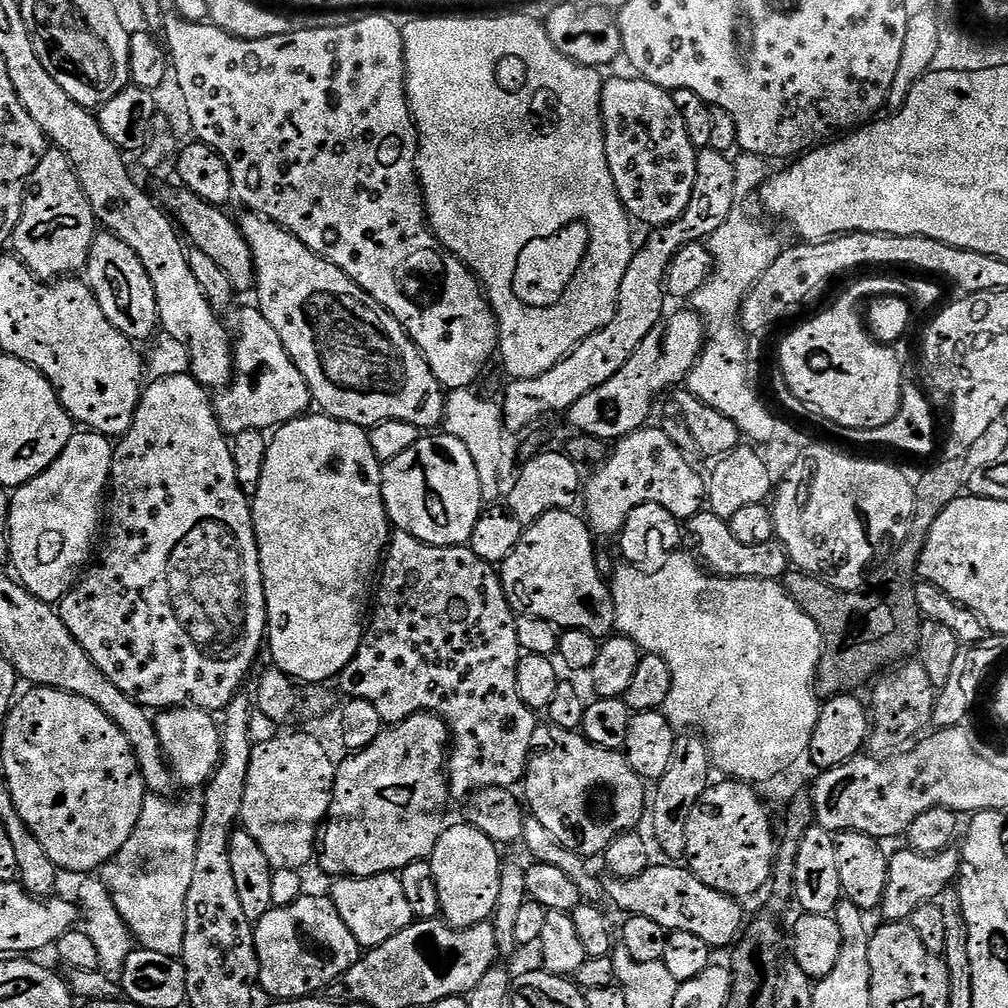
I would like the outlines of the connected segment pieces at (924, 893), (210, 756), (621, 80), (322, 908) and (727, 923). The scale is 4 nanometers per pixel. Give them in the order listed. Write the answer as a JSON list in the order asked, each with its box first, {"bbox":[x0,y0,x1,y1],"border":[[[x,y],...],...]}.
[{"bbox":[878,846,960,922],"border":[[[904,846],[901,847],[901,852],[892,852],[889,862],[888,862],[888,877],[886,878],[886,894],[882,898],[882,902],[880,903],[880,907],[878,909],[879,915],[884,915],[883,919],[888,922],[908,922],[911,921],[912,915],[914,914],[914,910],[918,910],[918,906],[920,904],[926,904],[929,902],[939,901],[940,897],[943,896],[944,892],[947,888],[953,887],[954,881],[959,877],[960,874],[960,852],[957,851],[955,847],[947,848],[945,852],[939,852],[938,854],[934,854],[933,856],[927,856],[926,854],[922,854],[921,852],[913,852],[911,848]]]},{"bbox":[155,706,220,789],"border":[[[177,706],[161,711],[155,717],[158,738],[162,742],[164,757],[181,785],[203,789],[220,767],[220,729],[217,717],[203,708]]]},{"bbox":[600,75,698,228],"border":[[[609,75],[602,86],[600,117],[604,123],[606,162],[629,217],[652,228],[660,228],[663,224],[673,224],[684,213],[686,206],[690,206],[698,149],[690,142],[690,134],[686,134],[686,122],[682,122],[682,114],[678,114],[678,106],[674,106],[672,92],[654,86],[654,82],[632,76]]]},{"bbox":[255,894,362,1002],"border":[[[305,894],[297,898],[290,906],[272,907],[262,918],[255,921],[256,953],[260,963],[261,989],[265,988],[276,1002],[282,1000],[302,1000],[313,994],[320,994],[323,988],[339,981],[362,957],[360,943],[350,934],[350,926],[342,922],[334,902],[327,896]]]},{"bbox":[603,862,746,950],"border":[[[672,862],[663,863],[653,863],[645,872],[638,874],[638,878],[626,878],[625,880],[605,879],[603,881],[604,896],[607,899],[612,899],[628,916],[651,918],[652,921],[658,922],[658,926],[662,926],[668,932],[694,934],[698,938],[702,938],[702,942],[706,942],[714,950],[720,950],[720,948],[724,947],[727,949],[741,935],[742,929],[745,927],[746,915],[744,916],[744,908],[740,905],[743,903],[739,899],[727,896],[710,886],[706,886],[706,882],[699,880],[691,868],[687,866],[676,868],[680,866]]]}]

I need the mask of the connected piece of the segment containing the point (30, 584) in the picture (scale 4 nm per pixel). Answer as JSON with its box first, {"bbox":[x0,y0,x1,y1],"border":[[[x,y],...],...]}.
{"bbox":[10,431,113,605],"border":[[[73,431],[70,442],[66,442],[66,450],[62,450],[58,459],[42,474],[11,493],[10,568],[12,566],[15,579],[31,596],[55,605],[89,567],[94,556],[92,539],[96,536],[96,527],[102,524],[100,503],[106,500],[113,451],[113,441],[102,433]]]}

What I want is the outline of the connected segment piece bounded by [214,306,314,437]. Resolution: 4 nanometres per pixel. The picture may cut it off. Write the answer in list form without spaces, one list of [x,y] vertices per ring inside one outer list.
[[[251,307],[242,309],[240,317],[236,320],[232,383],[223,389],[214,400],[218,422],[222,426],[222,430],[228,433],[229,437],[237,436],[246,430],[254,430],[255,428],[275,430],[281,424],[305,415],[311,409],[308,407],[313,407],[314,404],[312,391],[308,389],[306,378],[302,378],[302,374],[298,370],[298,366],[294,366],[286,346],[282,346],[282,338],[278,334],[278,330],[274,330],[274,326],[270,326],[270,322],[266,322],[266,318],[260,312],[259,307]]]

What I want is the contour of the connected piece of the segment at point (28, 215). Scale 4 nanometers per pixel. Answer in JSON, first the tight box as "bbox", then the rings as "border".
{"bbox":[10,146,98,278],"border":[[[52,146],[44,153],[26,189],[24,209],[10,244],[15,255],[41,278],[68,278],[87,269],[88,255],[98,235],[98,221],[66,153]]]}

